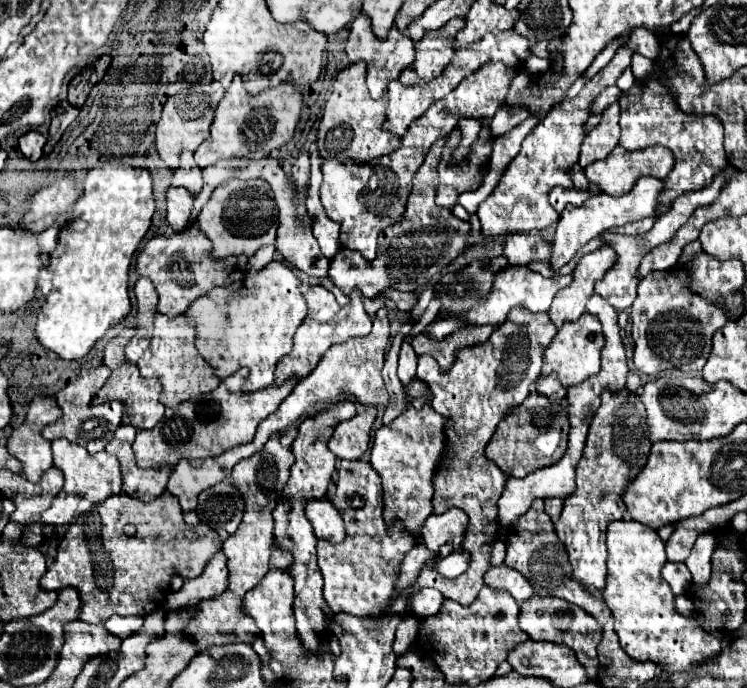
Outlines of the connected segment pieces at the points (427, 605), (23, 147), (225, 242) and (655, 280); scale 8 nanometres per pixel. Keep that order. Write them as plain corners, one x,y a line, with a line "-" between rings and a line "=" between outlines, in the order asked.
416,589
416,591
410,591
408,599
410,599
412,613
416,617
420,617
420,619
436,613
440,609
440,603
444,601
442,593
436,591
436,589
=
30,131
26,135
20,137
20,151
26,159
30,161
38,161
42,157
42,147
46,145
46,137
38,131
=
252,179
246,183
246,191
230,193
228,187
216,187
210,201
198,213
198,227
212,241
212,257
228,257
228,255
246,255
252,257
260,247
272,245
276,241
278,217
276,217
276,201
272,197
272,189
264,179
=
680,269
648,273
638,285
638,297
632,303
630,317
632,337
636,341
634,365
646,375
658,375
666,369
702,371
712,349
714,331
728,321
722,305
714,305
688,291
688,273

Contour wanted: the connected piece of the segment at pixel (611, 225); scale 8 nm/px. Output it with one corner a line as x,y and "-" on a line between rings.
642,177
634,189
622,197
608,197
606,193
600,193
600,197
592,197
592,201
586,201
580,209
572,209
572,205
568,205
568,209
564,209
560,213
560,221
556,225
556,233
554,233
554,241
552,241
552,255
548,259
552,269
560,269
564,267
580,247
584,247
592,237
608,231
608,229
616,229
634,221
640,221
644,217
652,217
656,213
656,205
658,205
658,195
662,189
664,181
656,179
656,177

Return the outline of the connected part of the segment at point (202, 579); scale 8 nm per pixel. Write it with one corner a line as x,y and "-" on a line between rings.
216,553
204,569
204,573
192,581
186,581
180,591
170,593
166,597
166,607
180,609
188,605
196,605
202,599
214,599
218,597
228,585
228,569
226,569
226,557
224,553

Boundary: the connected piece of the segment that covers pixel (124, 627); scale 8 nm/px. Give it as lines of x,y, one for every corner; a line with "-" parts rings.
113,615
105,622
105,626
110,633
125,639
130,637
136,629
140,629
143,625
144,617
140,616
128,616
122,617
119,615

